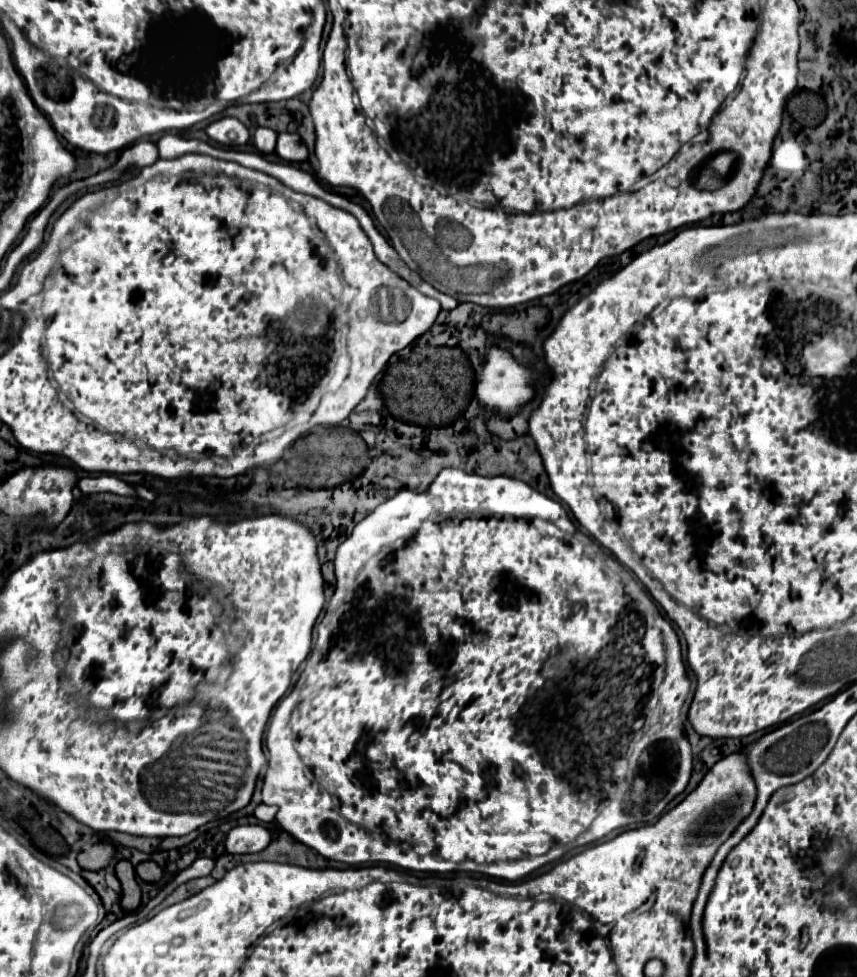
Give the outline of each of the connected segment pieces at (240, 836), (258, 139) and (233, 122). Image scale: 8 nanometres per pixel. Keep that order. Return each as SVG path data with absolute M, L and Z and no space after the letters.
M236 826L228 832L226 852L230 854L246 854L260 852L268 846L270 832L264 826Z
M256 128L256 132L252 134L252 142L254 146L264 152L264 154L270 154L274 152L274 146L276 146L276 132L274 130L268 130L268 128Z
M220 118L206 128L206 134L222 146L242 146L248 142L248 128L236 118Z

